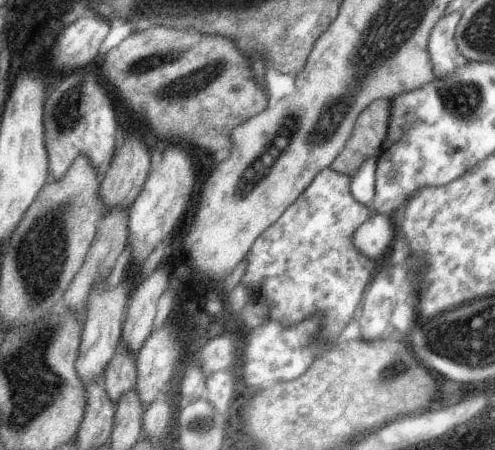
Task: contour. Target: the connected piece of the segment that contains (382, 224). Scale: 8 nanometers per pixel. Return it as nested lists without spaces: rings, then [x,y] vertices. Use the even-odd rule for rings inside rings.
[[[374,212],[368,222],[353,235],[353,245],[357,247],[357,251],[361,255],[377,259],[379,253],[373,251],[377,251],[379,245],[389,247],[393,237],[397,235],[396,227],[391,221],[394,221],[391,217]],[[371,245],[375,245],[375,249],[371,249]]]

